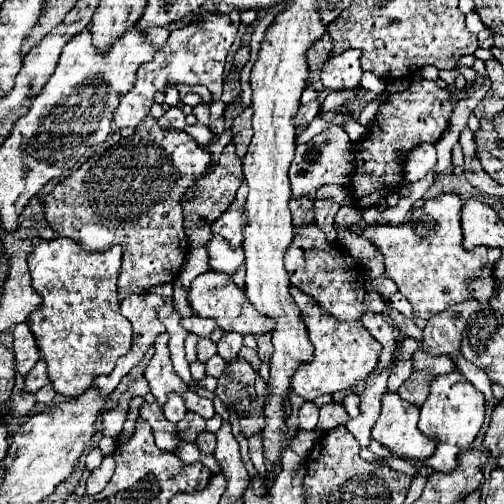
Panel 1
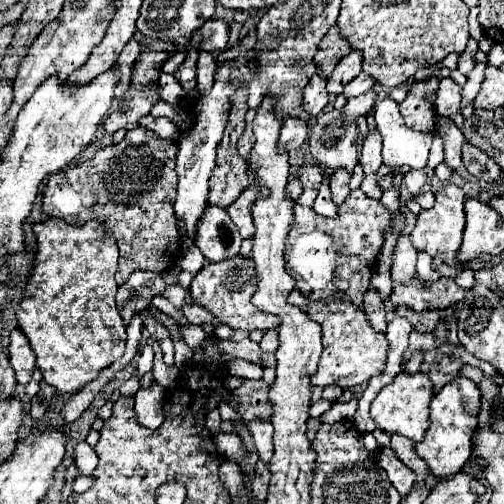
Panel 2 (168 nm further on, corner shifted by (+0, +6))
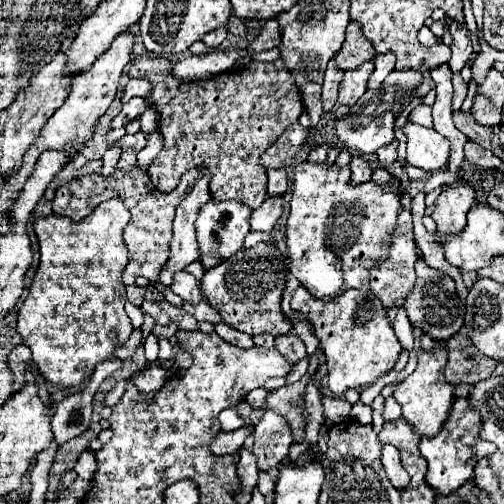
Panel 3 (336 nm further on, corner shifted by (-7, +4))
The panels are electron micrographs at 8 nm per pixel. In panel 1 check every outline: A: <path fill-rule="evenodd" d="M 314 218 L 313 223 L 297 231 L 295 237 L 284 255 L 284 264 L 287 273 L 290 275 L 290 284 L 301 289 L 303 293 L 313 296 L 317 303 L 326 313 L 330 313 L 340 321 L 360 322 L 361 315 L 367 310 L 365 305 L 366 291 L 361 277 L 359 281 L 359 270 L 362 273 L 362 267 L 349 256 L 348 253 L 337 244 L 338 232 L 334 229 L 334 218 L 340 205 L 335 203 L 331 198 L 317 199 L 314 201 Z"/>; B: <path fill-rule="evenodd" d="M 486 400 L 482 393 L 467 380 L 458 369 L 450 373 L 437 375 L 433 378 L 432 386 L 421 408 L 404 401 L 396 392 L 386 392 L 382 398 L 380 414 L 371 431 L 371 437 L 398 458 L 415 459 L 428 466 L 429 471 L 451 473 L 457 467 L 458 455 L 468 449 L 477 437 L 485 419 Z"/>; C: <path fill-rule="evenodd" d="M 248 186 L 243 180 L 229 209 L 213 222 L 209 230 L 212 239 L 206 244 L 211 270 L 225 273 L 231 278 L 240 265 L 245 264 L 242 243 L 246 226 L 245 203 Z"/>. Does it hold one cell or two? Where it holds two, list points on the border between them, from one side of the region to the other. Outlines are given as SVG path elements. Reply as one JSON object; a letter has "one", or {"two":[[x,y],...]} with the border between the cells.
{"A":{"two":[[313,223],[330,242],[334,241],[336,243]]},"B":{"two":[[420,408],[418,428],[437,439],[436,447],[423,462]]},"C":{"two":[[212,236],[219,235],[231,247],[241,248]]}}

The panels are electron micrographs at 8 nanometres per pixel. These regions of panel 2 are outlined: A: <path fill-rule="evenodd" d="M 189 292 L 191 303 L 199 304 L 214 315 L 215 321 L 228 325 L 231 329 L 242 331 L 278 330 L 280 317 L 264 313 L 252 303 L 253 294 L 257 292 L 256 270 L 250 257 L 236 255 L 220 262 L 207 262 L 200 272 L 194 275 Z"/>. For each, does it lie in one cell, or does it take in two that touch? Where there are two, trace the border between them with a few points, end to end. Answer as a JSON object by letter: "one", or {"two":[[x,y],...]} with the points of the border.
{"A":"one"}

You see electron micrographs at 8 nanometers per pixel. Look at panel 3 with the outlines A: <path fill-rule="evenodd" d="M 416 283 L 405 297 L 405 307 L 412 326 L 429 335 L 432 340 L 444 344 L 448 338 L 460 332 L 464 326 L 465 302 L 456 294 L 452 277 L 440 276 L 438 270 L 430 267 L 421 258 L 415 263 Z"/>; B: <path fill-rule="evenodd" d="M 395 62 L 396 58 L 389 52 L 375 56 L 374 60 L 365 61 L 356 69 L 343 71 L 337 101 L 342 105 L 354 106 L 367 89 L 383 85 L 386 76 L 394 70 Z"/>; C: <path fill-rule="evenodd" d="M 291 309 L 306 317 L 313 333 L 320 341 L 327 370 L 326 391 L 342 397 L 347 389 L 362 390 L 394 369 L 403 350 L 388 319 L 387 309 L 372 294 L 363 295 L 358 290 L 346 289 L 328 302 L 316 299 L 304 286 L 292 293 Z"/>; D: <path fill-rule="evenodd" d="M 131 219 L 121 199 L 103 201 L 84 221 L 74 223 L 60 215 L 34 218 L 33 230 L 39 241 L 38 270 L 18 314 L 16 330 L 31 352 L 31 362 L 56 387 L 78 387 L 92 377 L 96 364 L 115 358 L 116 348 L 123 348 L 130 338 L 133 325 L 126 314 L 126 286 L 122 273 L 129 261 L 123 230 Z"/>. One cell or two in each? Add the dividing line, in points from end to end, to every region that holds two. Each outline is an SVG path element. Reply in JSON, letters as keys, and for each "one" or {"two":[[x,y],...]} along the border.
{"A":"one","B":{"two":[[374,60],[374,66],[366,79],[367,88]]},"C":"one","D":"one"}

